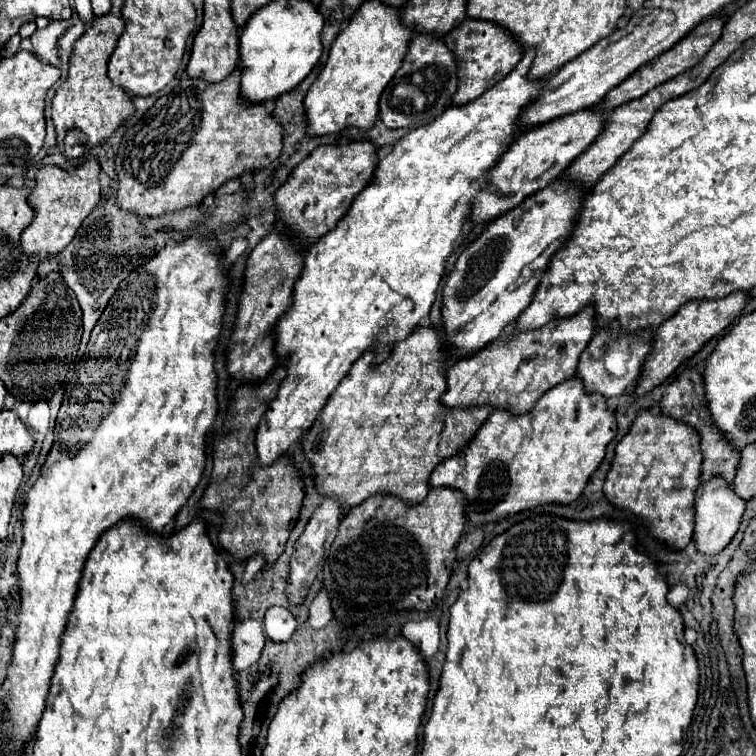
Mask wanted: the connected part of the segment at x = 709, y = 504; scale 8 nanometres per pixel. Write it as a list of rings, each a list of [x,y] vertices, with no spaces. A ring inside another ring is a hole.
[[[712,478],[712,482],[704,482],[696,492],[696,526],[694,540],[696,548],[704,554],[718,554],[738,532],[740,518],[744,514],[744,500],[732,490],[724,478]]]

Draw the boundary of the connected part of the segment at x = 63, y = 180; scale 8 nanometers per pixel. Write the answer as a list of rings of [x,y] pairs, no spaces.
[[[88,158],[84,164],[70,170],[60,170],[56,166],[40,168],[36,186],[28,196],[28,204],[34,210],[34,220],[20,236],[20,248],[26,258],[38,256],[44,250],[48,256],[58,256],[64,250],[64,246],[72,242],[84,218],[92,212],[92,208],[100,200],[98,174],[100,174],[100,166],[96,158]]]

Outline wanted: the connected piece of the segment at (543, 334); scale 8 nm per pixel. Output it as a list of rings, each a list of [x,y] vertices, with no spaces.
[[[588,304],[584,306],[578,314],[570,316],[570,318],[556,318],[552,322],[548,322],[546,326],[542,328],[536,328],[536,330],[516,330],[514,328],[514,322],[502,332],[502,336],[494,342],[490,342],[486,348],[480,348],[478,352],[474,354],[468,354],[460,360],[456,360],[448,372],[446,372],[446,378],[448,378],[448,390],[446,394],[442,396],[442,402],[446,406],[480,406],[484,402],[492,404],[494,408],[496,406],[502,406],[502,408],[510,408],[514,410],[514,414],[524,414],[528,410],[532,410],[534,402],[546,392],[550,390],[552,386],[560,384],[562,380],[566,378],[572,378],[574,372],[576,372],[576,366],[578,366],[578,358],[580,354],[584,352],[584,348],[588,346],[590,338],[594,336],[594,330],[596,330],[598,322],[596,322],[596,310],[594,310],[594,304]]]

